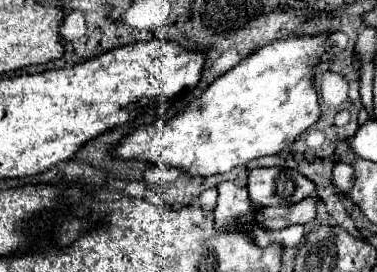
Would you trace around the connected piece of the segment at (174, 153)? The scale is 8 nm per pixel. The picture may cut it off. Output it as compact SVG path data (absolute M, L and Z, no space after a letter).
M291 34L275 40L261 50L241 60L235 68L219 76L201 98L193 100L167 124L149 124L127 134L115 150L119 158L139 158L159 164L171 164L183 168L191 176L213 176L243 166L259 156L273 156L295 142L309 126L321 118L319 92L315 90L315 70L325 54L331 50L329 34Z

